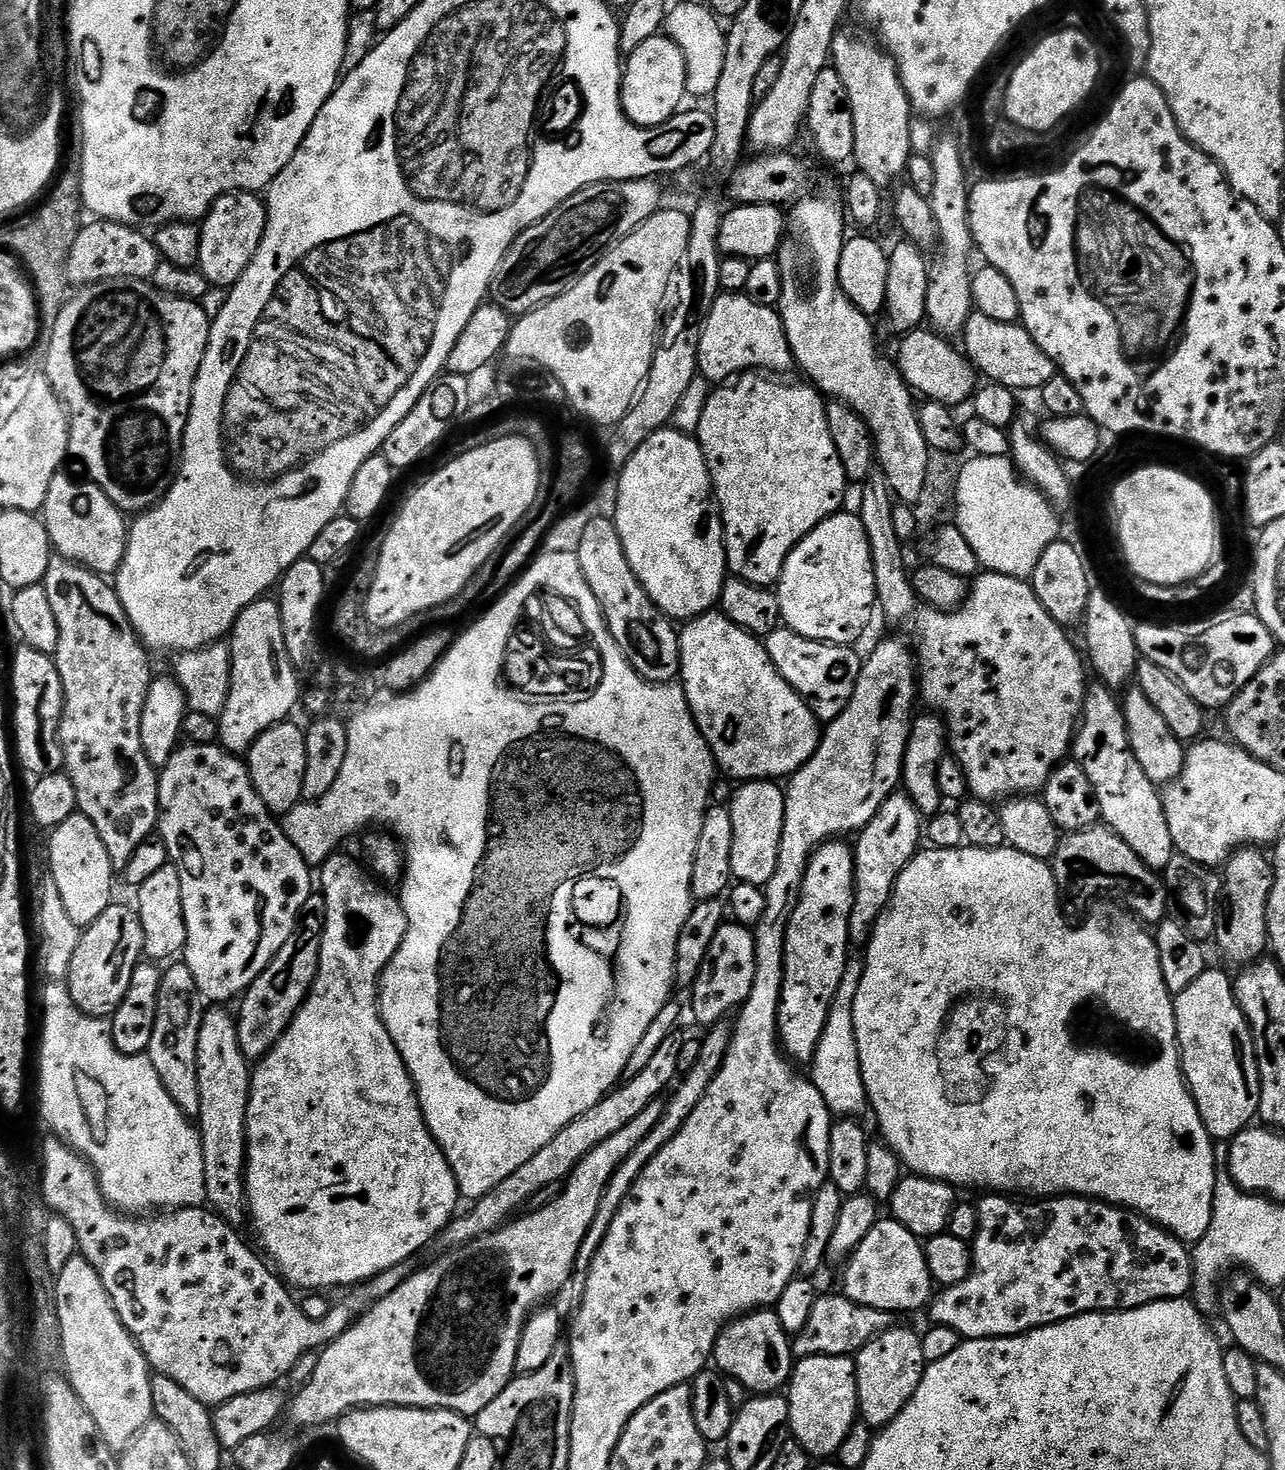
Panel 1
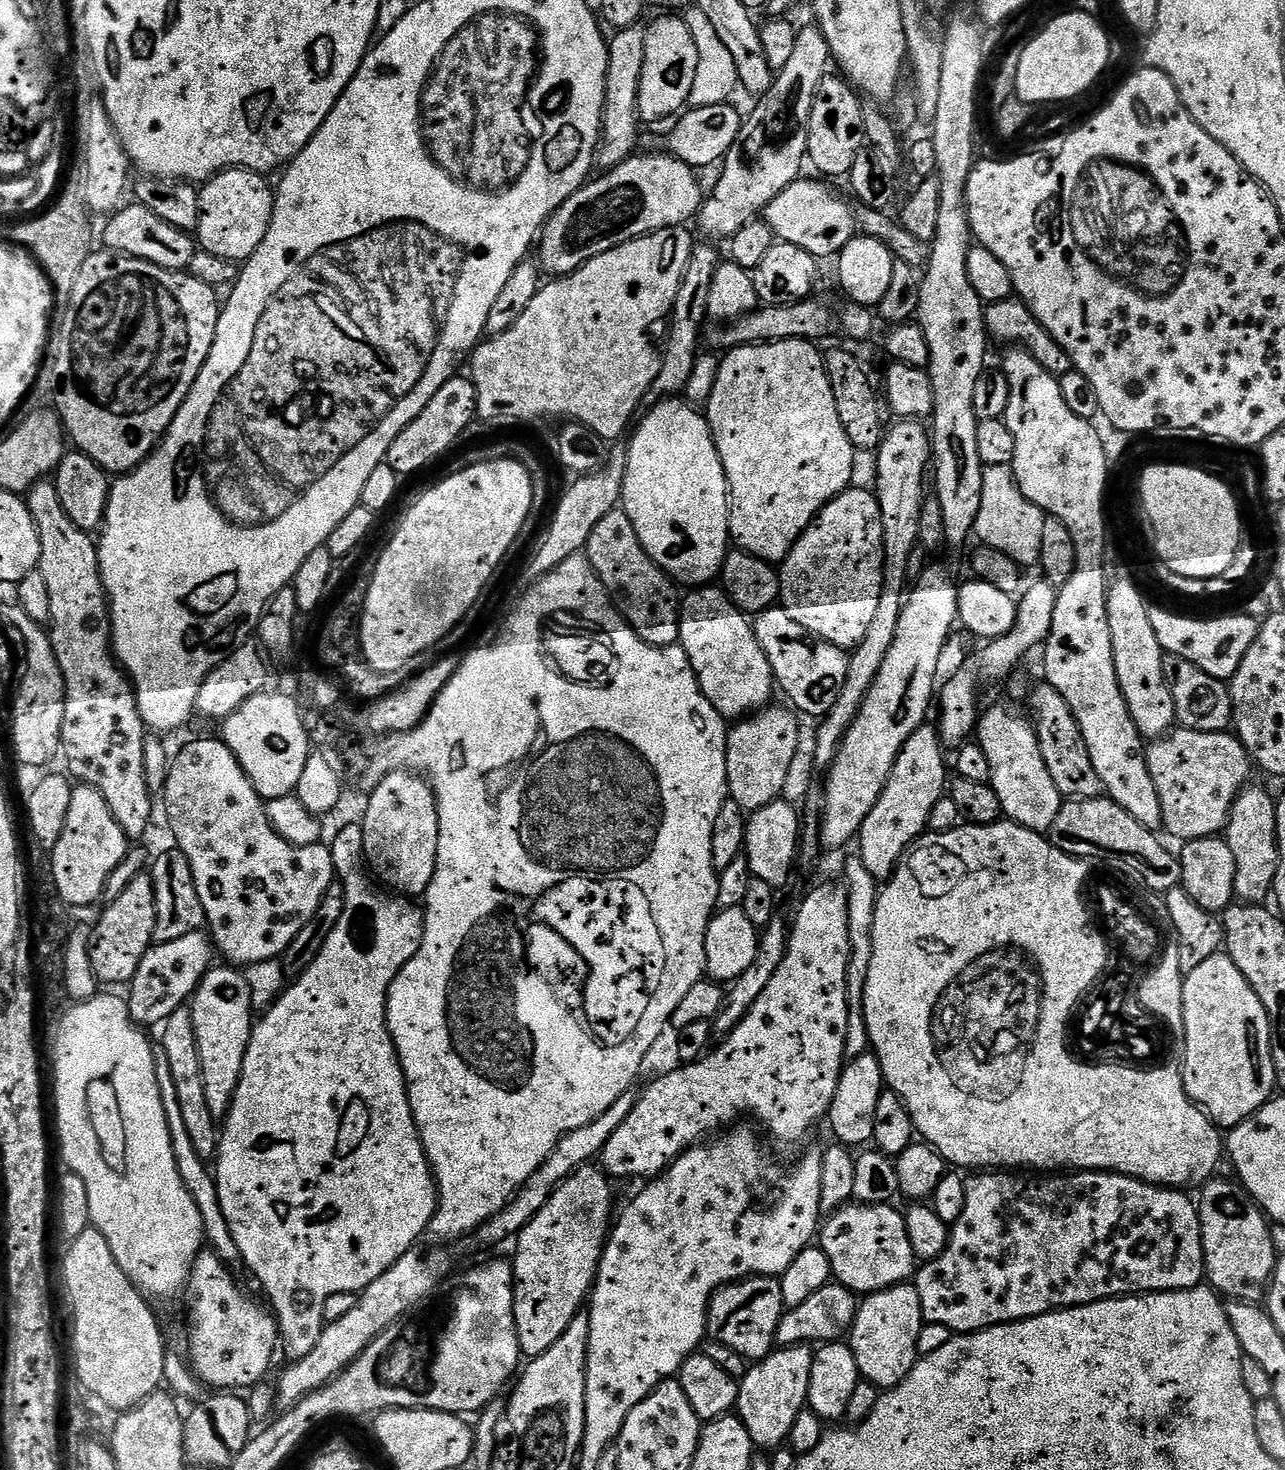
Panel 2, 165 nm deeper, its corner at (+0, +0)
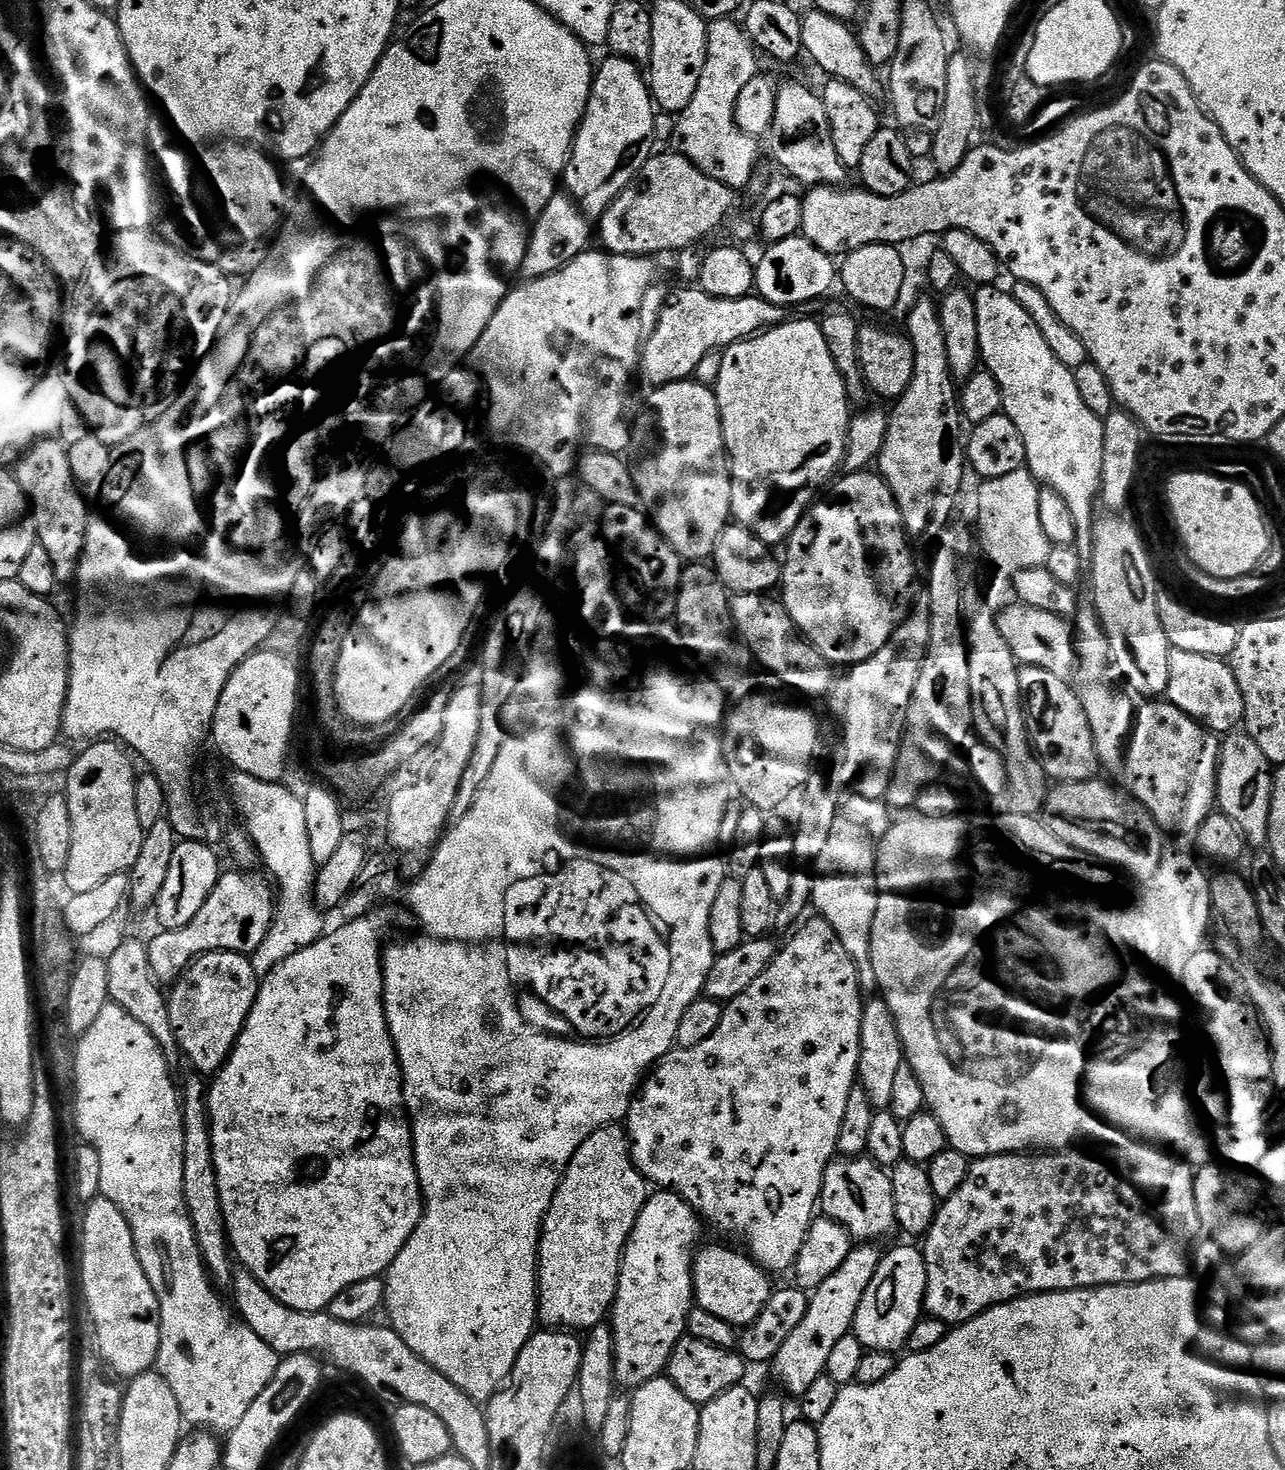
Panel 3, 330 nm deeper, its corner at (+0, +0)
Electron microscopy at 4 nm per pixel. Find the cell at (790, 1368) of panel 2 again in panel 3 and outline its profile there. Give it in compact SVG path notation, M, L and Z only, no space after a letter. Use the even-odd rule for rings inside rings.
M856 1246L852 1253L809 1295L806 1318L798 1322L794 1334L786 1338L782 1350L778 1350L776 1357L770 1361L770 1369L776 1375L776 1380L785 1388L783 1391L789 1397L799 1398L810 1390L811 1384L818 1382L818 1378L828 1371L830 1354L841 1338L846 1338L852 1332L852 1323L858 1314L858 1306L862 1302L862 1294L866 1294L866 1286L874 1278L882 1259L881 1249L876 1246Z

